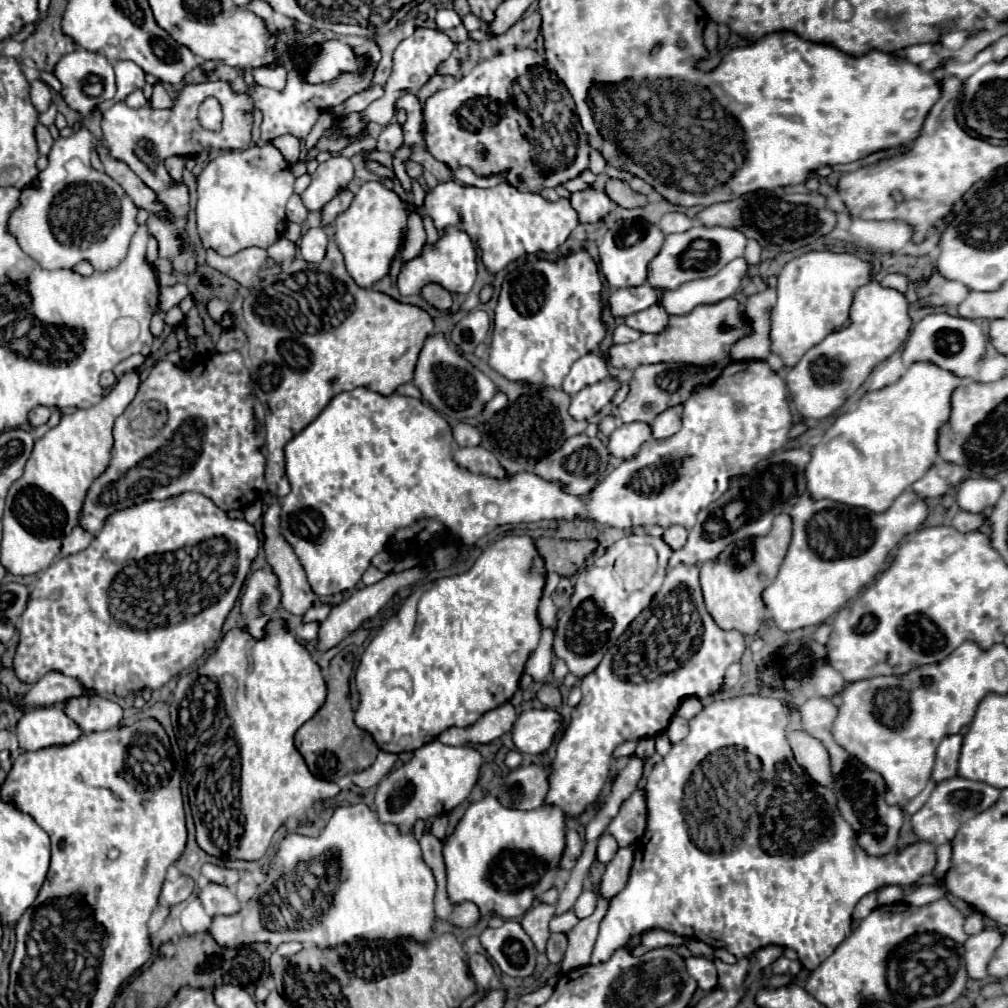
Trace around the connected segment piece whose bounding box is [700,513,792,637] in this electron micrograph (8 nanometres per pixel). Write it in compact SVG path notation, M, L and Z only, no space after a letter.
M780 513L774 517L774 525L772 531L764 537L748 537L744 541L734 541L732 545L728 545L728 549L724 551L724 557L718 561L708 561L704 565L700 565L700 587L704 593L704 603L708 613L712 615L712 619L716 621L716 625L720 629L736 629L746 633L748 637L754 637L760 629L760 623L764 619L766 607L762 603L760 593L776 579L776 573L780 569L780 563L784 561L784 555L788 551L790 545L790 537L792 537L792 519L786 513Z

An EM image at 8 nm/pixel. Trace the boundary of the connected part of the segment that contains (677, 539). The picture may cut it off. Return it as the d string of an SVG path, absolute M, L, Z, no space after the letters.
M672 525L672 527L668 527L668 529L664 531L664 535L662 535L664 543L666 543L672 551L680 549L680 547L686 543L686 537L688 537L688 531L686 531L684 527L680 527L680 525Z

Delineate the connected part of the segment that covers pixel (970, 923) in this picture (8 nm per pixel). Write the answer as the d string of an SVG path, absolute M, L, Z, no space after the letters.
M978 911L970 913L970 915L966 917L966 921L964 921L964 931L966 931L966 935L976 935L976 933L980 933L982 929L984 929L984 917L982 917L982 913L978 913Z

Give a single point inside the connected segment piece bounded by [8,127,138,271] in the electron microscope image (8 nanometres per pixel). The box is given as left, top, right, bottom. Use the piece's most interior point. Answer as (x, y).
(65, 221)

